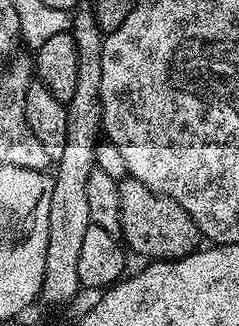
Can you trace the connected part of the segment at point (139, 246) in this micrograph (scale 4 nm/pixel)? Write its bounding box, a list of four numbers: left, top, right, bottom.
[119,176,202,260]

